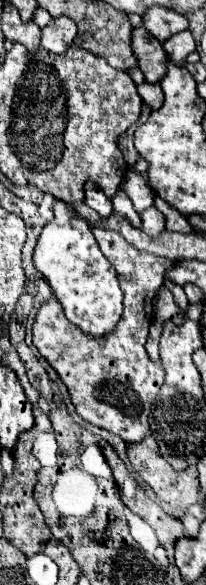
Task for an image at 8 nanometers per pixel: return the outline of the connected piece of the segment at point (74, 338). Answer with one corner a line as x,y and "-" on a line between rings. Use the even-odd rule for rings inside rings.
94,229
94,237
106,259
118,271
118,281
124,291
124,313
116,329
102,339
84,335
68,323
60,303
52,297
36,313
32,327
34,347
68,387
76,413
84,421
122,437
126,443
138,443
150,433
148,415
164,383
164,369
150,361
144,345
154,319
154,297
162,287
162,273
174,265
174,261
142,253
114,231

